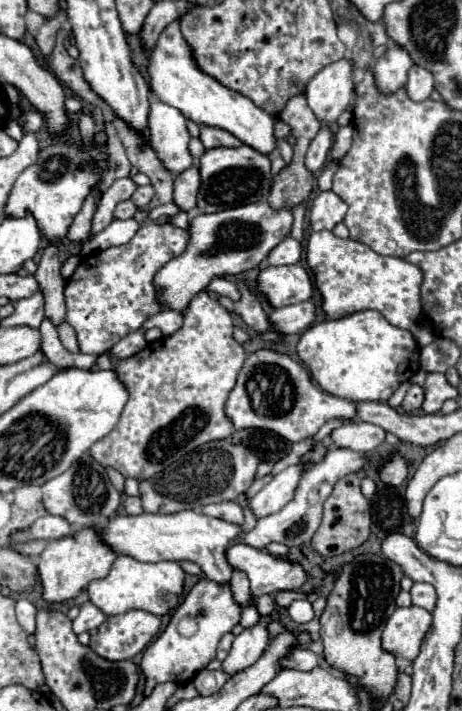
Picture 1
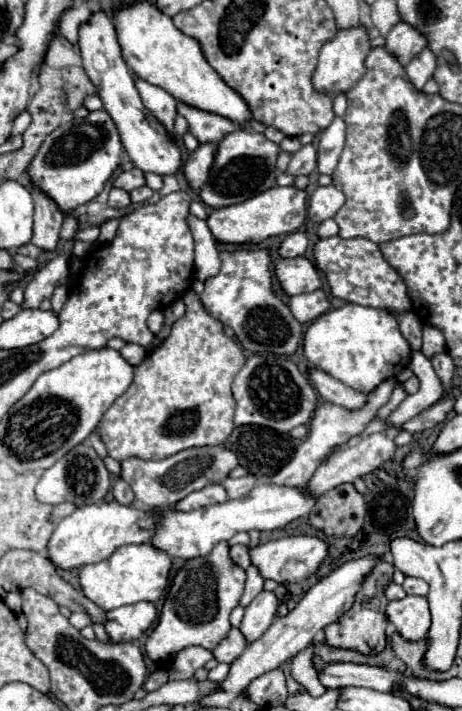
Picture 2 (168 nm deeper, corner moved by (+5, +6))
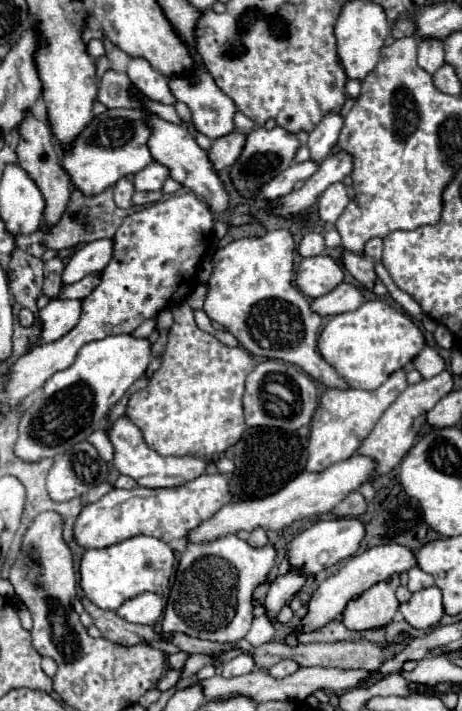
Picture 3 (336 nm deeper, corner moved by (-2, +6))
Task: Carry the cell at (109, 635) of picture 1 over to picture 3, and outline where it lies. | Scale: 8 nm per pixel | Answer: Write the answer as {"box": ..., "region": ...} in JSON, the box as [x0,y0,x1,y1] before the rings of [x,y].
{"box":[116,592,164,624],"region":[[[146,592],[136,598],[126,600],[116,612],[118,612],[118,616],[122,616],[124,620],[128,620],[132,624],[156,624],[162,610],[164,610],[164,604],[162,604],[160,596]]]}

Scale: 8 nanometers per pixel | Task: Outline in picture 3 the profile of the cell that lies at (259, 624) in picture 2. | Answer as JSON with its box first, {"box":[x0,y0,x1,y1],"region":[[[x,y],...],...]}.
{"box":[262,572,306,618],"region":[[[288,572],[286,576],[276,576],[274,582],[270,584],[270,590],[262,602],[262,606],[266,608],[268,618],[276,618],[280,608],[292,600],[292,596],[304,586],[306,576],[304,574],[296,574],[296,572]]]}

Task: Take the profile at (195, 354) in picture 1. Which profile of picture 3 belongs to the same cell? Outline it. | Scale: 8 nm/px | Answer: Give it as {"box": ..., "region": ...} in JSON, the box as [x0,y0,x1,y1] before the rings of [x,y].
{"box":[126,302,254,458],"region":[[[182,302],[172,308],[174,314],[174,326],[168,334],[168,346],[164,350],[162,366],[154,376],[150,378],[148,386],[136,394],[130,396],[126,406],[126,418],[132,420],[146,440],[146,444],[156,450],[160,456],[200,456],[200,458],[214,458],[212,454],[222,454],[226,448],[236,444],[244,430],[244,408],[242,408],[242,396],[244,396],[244,378],[254,368],[254,360],[250,352],[242,346],[226,346],[212,334],[200,330],[194,322],[192,308]]]}

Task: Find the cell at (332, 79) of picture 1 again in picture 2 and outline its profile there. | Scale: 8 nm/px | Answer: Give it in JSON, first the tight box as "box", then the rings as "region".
{"box":[313,26,369,96],"region":[[[353,26],[345,30],[337,30],[337,34],[323,44],[319,52],[319,64],[313,74],[313,84],[319,92],[327,92],[329,96],[335,96],[339,92],[347,92],[357,84],[357,80],[367,72],[365,58],[369,54],[369,34],[365,26]]]}

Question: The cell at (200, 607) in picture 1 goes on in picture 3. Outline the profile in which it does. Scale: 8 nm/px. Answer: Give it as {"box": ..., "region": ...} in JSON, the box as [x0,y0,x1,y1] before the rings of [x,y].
{"box":[162,536,276,644],"region":[[[238,536],[218,538],[208,544],[188,544],[180,558],[176,582],[164,610],[162,632],[166,636],[182,632],[220,644],[242,640],[252,624],[252,592],[268,578],[274,558],[276,552],[270,544],[264,548],[252,548]]]}

